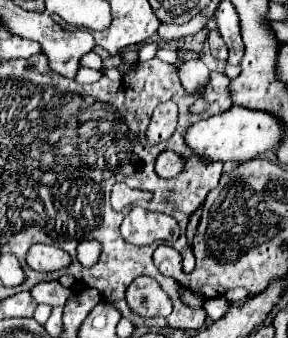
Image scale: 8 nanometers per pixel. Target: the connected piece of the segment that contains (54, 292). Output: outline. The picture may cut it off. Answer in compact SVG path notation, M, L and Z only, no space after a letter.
M46 281L46 283L38 283L30 289L32 293L32 299L36 303L46 303L46 305L52 305L52 307L64 307L66 301L74 295L72 289L66 289L62 287L58 281Z

